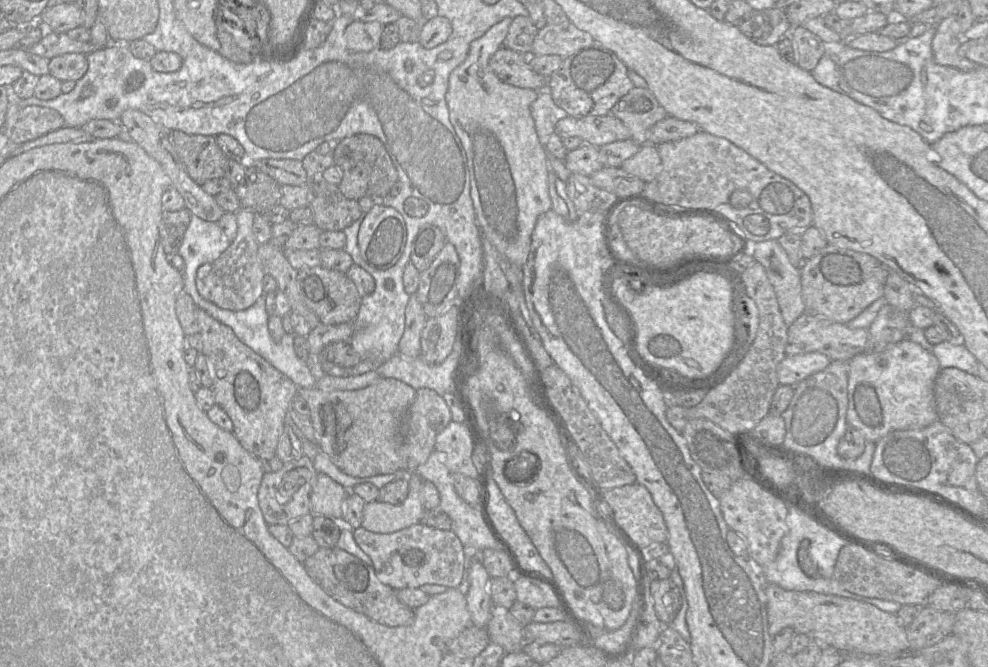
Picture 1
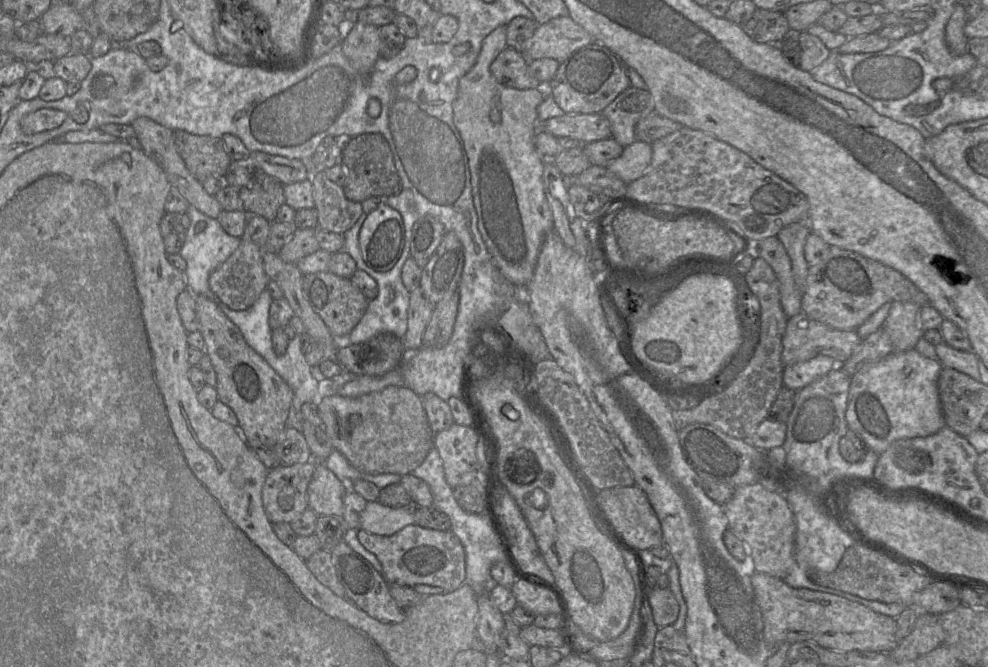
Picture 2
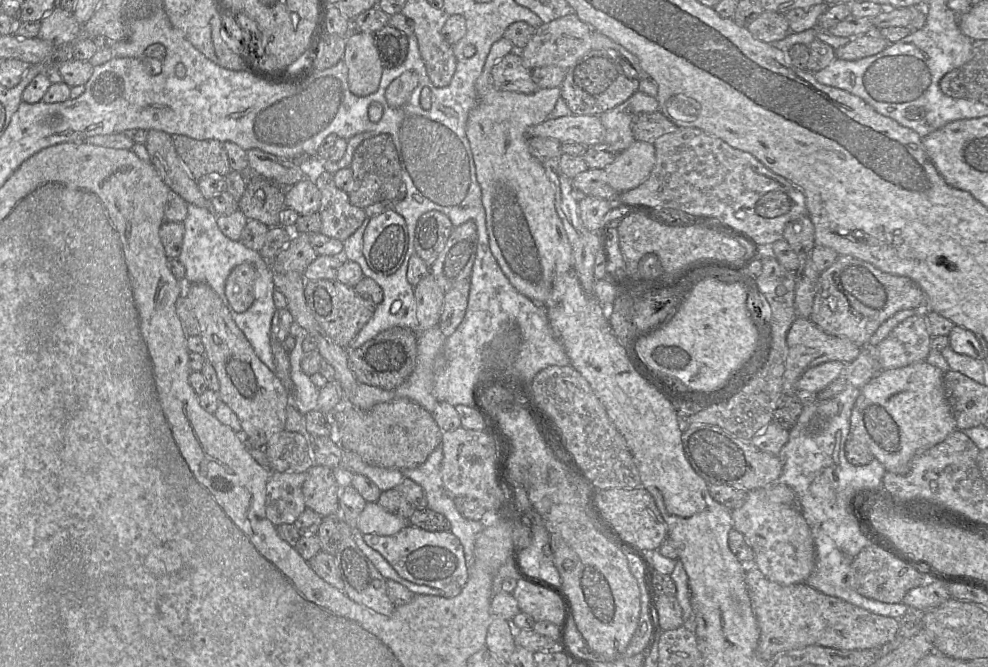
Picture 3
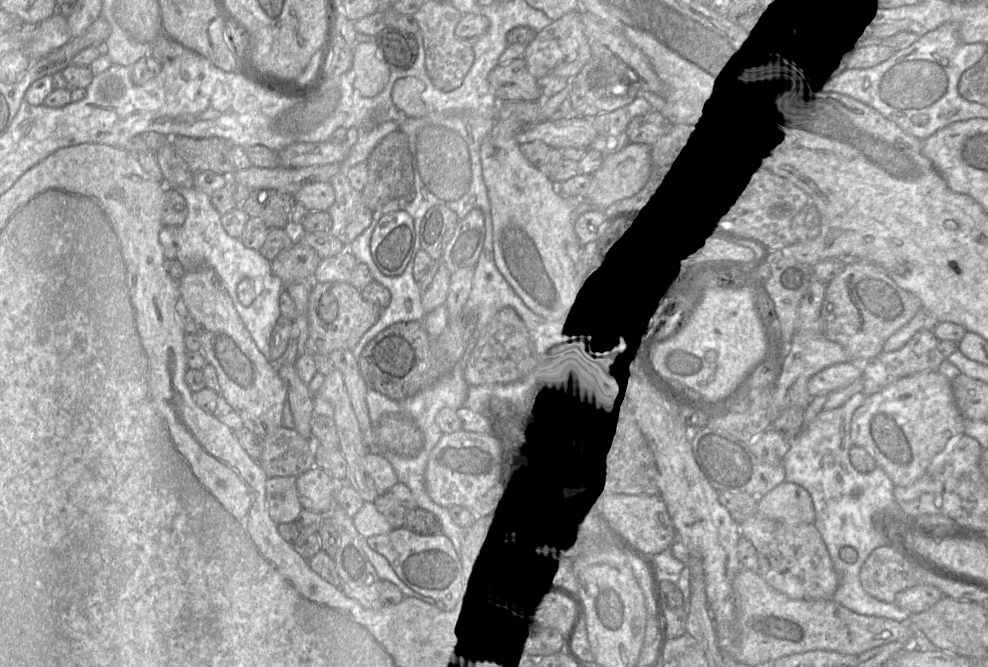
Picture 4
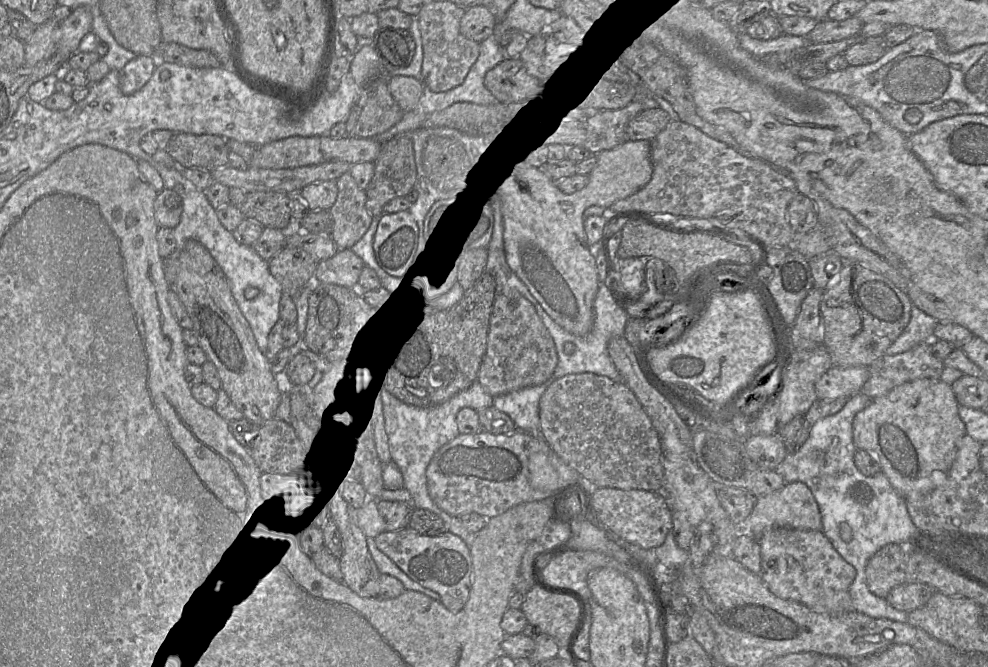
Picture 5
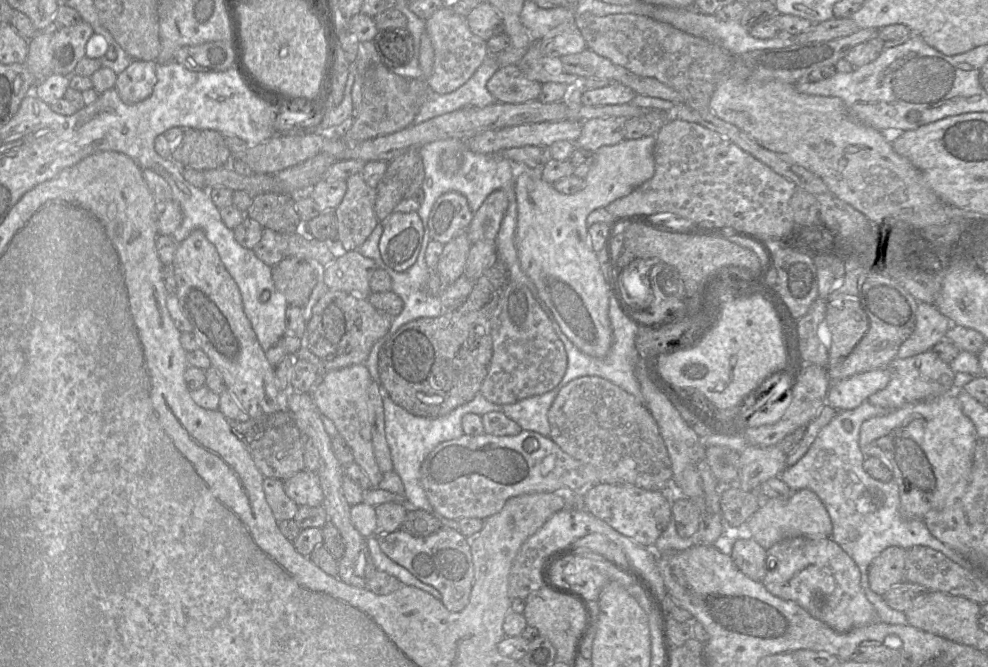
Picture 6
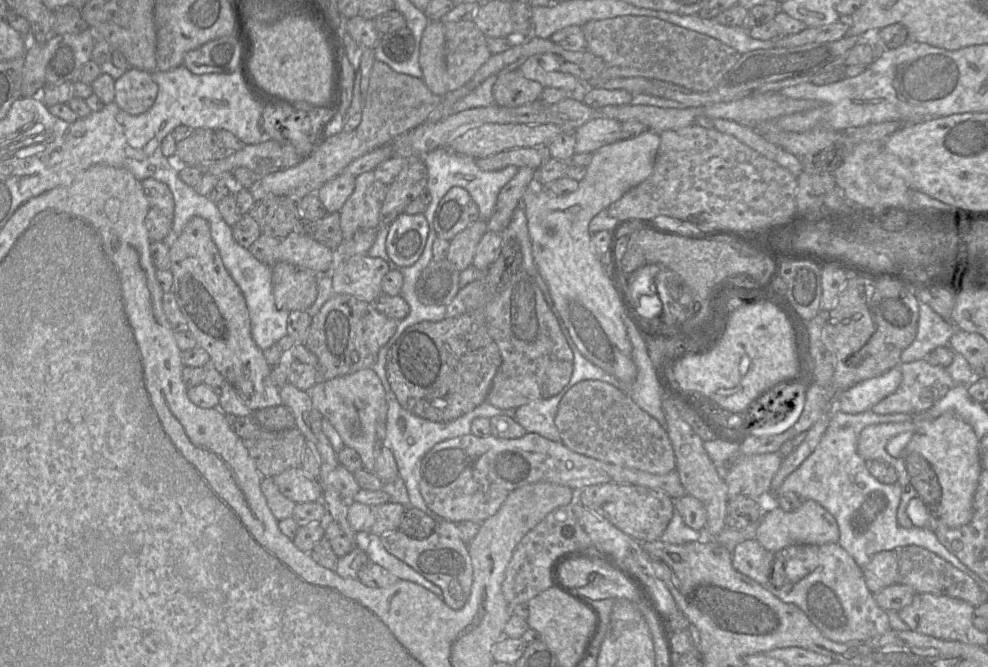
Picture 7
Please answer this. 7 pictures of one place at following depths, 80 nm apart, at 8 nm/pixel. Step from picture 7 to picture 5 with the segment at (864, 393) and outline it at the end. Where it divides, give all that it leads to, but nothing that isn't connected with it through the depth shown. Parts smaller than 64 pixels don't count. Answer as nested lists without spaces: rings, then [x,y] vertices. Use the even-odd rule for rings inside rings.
[[[832,366],[815,384],[818,399],[851,397],[859,393],[869,378],[866,366]]]

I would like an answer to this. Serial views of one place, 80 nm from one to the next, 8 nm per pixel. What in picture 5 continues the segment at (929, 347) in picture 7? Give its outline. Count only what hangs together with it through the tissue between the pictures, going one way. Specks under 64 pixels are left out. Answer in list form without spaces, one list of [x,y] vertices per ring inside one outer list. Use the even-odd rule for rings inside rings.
[[[912,306],[911,319],[902,334],[889,346],[887,355],[906,352],[923,342],[934,339],[934,330],[939,321],[917,306]]]

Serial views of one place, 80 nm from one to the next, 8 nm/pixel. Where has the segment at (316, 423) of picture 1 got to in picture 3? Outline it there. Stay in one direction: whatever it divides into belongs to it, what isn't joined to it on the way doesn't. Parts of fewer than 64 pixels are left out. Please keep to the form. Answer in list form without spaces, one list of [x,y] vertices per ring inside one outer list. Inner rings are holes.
[[[405,398],[379,403],[367,411],[357,409],[346,400],[339,402],[327,415],[330,416],[330,439],[373,466],[400,470],[415,468],[441,443],[443,431],[432,414]]]

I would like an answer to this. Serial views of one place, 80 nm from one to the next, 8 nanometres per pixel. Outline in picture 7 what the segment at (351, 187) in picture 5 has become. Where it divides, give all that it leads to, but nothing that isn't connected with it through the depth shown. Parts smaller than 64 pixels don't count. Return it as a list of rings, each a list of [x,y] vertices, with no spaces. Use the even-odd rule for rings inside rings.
[[[373,171],[356,176],[355,188],[339,210],[343,239],[351,239],[361,229],[379,228],[380,210],[388,185],[379,181]]]

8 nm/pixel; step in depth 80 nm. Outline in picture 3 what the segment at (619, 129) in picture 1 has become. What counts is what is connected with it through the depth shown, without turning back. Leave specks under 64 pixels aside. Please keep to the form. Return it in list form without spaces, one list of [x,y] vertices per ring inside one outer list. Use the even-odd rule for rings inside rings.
[[[594,115],[549,117],[541,124],[528,129],[527,140],[534,136],[553,138],[560,143],[576,142],[590,147],[604,143],[605,128],[599,116]]]

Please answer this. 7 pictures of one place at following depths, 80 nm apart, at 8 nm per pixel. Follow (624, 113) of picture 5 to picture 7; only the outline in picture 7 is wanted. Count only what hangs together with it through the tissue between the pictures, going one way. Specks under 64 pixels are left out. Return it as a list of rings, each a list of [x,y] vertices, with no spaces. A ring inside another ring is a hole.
[[[597,116],[574,131],[575,153],[594,153],[599,148],[621,139],[621,122]]]

